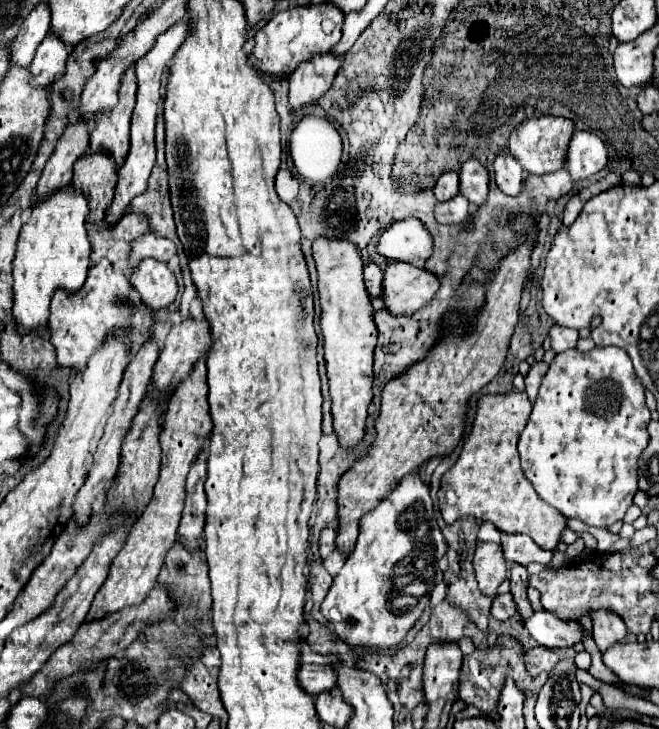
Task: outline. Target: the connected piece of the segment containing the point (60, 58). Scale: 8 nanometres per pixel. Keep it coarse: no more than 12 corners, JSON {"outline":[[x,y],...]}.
{"outline":[[55,36],[39,44],[29,66],[31,84],[49,88],[63,74],[65,44]]}

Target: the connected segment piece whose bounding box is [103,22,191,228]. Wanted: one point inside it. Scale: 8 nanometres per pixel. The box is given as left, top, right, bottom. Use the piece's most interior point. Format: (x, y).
(133, 175)

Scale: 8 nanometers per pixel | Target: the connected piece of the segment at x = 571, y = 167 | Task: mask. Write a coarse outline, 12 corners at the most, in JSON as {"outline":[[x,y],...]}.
{"outline":[[575,130],[565,156],[573,182],[605,168],[607,146]]}

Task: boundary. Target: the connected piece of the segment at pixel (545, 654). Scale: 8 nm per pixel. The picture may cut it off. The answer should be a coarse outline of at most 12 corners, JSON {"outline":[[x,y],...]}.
{"outline":[[543,646],[525,652],[531,676],[553,670],[559,656]]}

